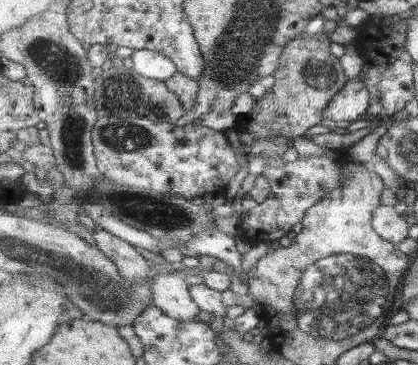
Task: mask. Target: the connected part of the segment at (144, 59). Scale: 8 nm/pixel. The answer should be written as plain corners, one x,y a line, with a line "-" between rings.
138,50
133,52
131,59
138,74
148,79
168,82
179,71
176,64
160,52

